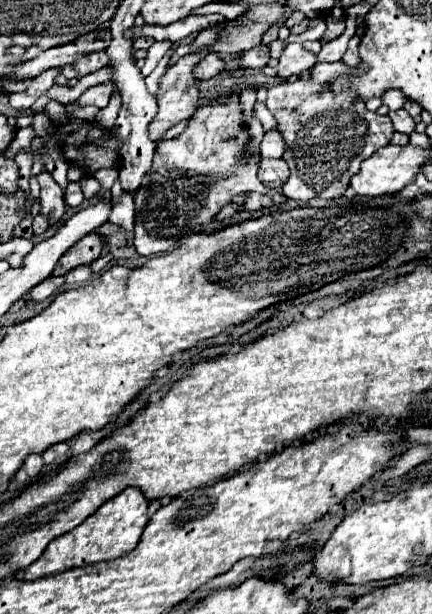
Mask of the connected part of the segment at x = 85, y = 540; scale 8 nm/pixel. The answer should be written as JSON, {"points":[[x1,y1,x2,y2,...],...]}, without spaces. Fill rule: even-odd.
{"points":[[127,487,117,497,105,501,93,515,89,515,73,531,53,539,43,555,25,569,25,581,35,581,47,575,57,575,67,569,97,565,99,561,113,561,135,549,147,521,147,497,137,487]]}

